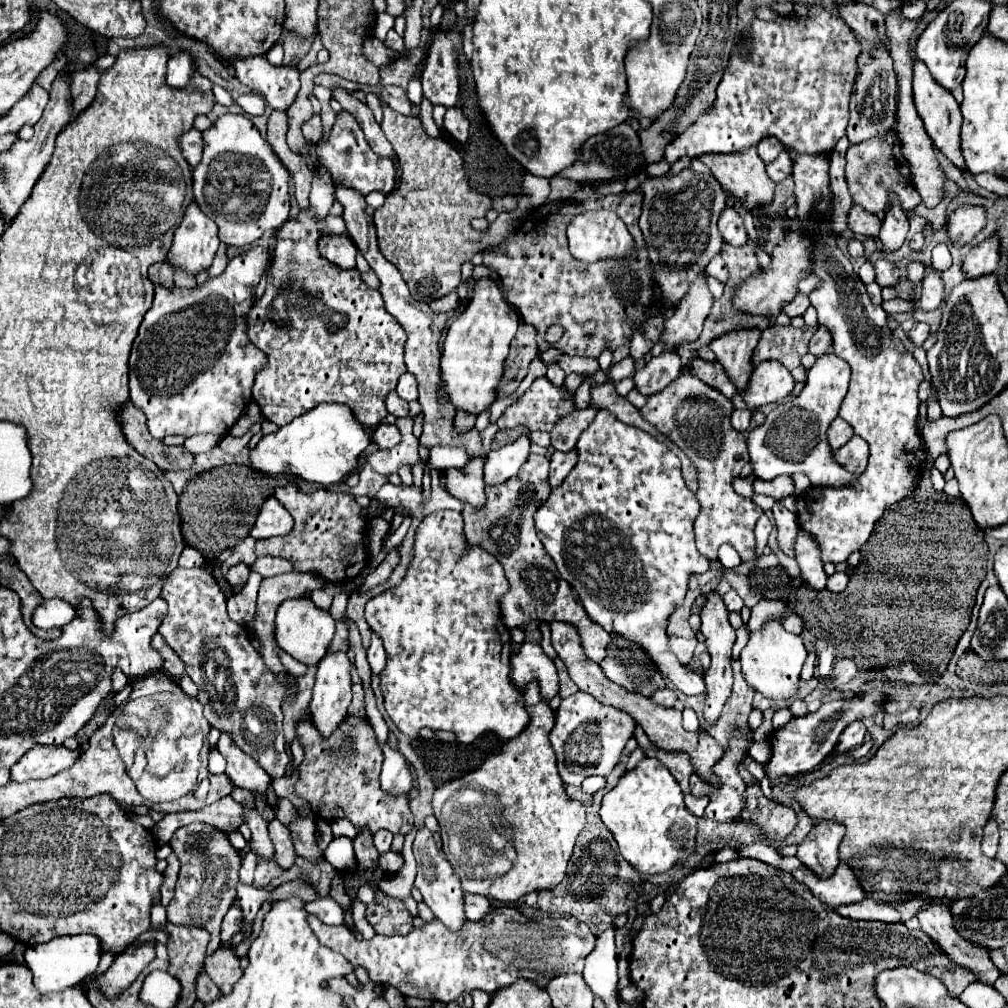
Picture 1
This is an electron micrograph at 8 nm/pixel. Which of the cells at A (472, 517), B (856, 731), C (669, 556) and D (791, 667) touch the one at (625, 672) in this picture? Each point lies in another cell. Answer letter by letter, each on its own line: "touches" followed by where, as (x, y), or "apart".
A: touches (605, 653)
B: apart
C: touches (652, 660)
D: apart

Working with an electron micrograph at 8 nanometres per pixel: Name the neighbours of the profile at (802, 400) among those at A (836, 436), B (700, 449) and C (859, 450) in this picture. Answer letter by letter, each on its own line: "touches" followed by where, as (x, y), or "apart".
A: touches (827, 435)
B: touches (748, 449)
C: touches (844, 465)

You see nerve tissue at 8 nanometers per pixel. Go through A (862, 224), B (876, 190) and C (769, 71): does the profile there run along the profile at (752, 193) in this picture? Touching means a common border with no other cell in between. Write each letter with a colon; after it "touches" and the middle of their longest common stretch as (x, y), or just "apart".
A: apart
B: apart
C: touches (726, 152)

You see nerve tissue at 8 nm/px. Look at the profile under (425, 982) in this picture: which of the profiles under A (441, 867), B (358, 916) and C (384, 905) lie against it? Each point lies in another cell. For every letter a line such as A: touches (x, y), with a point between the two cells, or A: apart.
A: touches (447, 926)
B: touches (369, 938)
C: touches (395, 933)

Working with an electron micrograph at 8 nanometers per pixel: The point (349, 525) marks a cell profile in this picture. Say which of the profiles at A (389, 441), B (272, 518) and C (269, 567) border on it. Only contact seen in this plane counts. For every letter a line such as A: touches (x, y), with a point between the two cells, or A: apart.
A: apart
B: touches (288, 512)
C: touches (281, 557)

